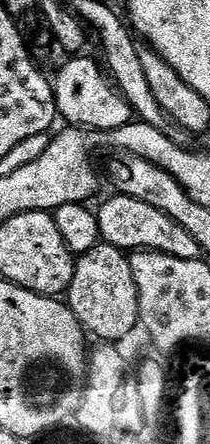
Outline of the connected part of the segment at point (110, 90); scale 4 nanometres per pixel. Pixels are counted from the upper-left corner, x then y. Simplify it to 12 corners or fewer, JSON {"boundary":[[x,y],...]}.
{"boundary":[[77,54],[52,81],[69,126],[119,130],[133,111],[96,59]]}

